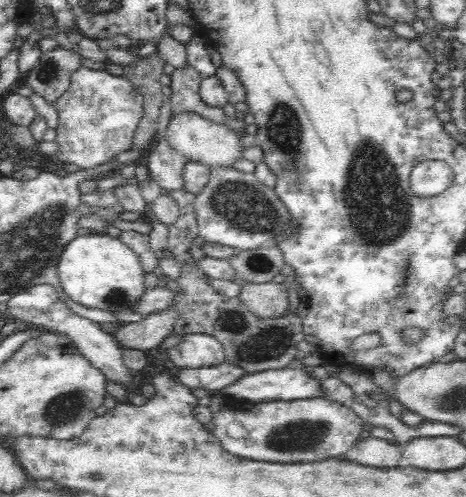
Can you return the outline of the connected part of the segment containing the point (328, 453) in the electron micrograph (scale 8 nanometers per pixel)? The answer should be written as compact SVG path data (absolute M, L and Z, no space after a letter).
M223 394L211 397L209 409L215 428L212 431L216 439L220 440L224 449L233 456L242 456L266 463L300 464L300 462L320 462L328 458L343 458L360 438L365 429L365 421L355 414L352 408L337 404L328 399L316 398L307 400L273 401L266 403L248 403L243 411L229 410L224 405Z

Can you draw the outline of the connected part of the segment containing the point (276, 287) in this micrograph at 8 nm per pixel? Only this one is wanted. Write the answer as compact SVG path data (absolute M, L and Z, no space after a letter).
M244 283L238 298L258 318L280 318L288 310L286 283Z

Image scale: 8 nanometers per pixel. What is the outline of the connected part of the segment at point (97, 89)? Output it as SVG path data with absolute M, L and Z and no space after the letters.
M78 68L71 76L66 92L56 100L54 106L59 118L54 141L59 144L59 152L50 159L75 164L82 169L98 167L99 164L111 161L121 152L130 150L132 136L144 116L143 96L134 88L134 85L124 76L112 75L105 69Z

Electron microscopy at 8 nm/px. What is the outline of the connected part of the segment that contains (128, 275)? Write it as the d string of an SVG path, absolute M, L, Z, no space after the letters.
M80 233L74 240L71 240L60 253L57 271L62 292L72 302L76 302L76 304L80 304L84 308L112 310L114 315L125 310L130 310L131 306L138 302L138 299L146 290L144 286L144 275L146 272L142 270L136 254L120 239L103 233Z

